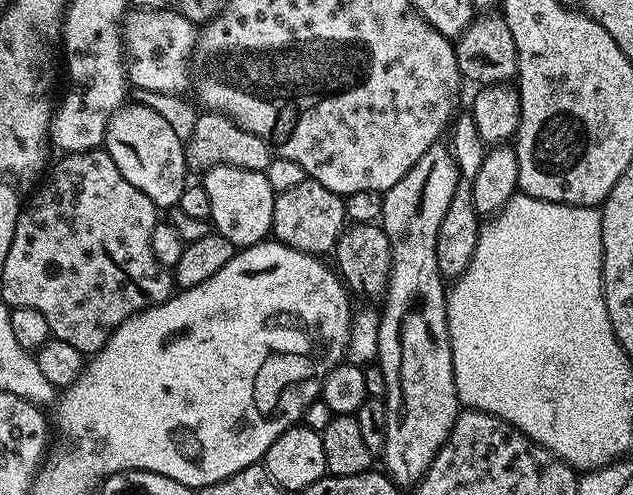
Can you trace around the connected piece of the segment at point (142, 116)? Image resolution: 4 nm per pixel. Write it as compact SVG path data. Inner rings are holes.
M136 102L121 108L108 124L105 151L117 162L117 170L153 201L156 209L171 210L178 205L189 183L185 141L177 138L169 123L155 110Z

